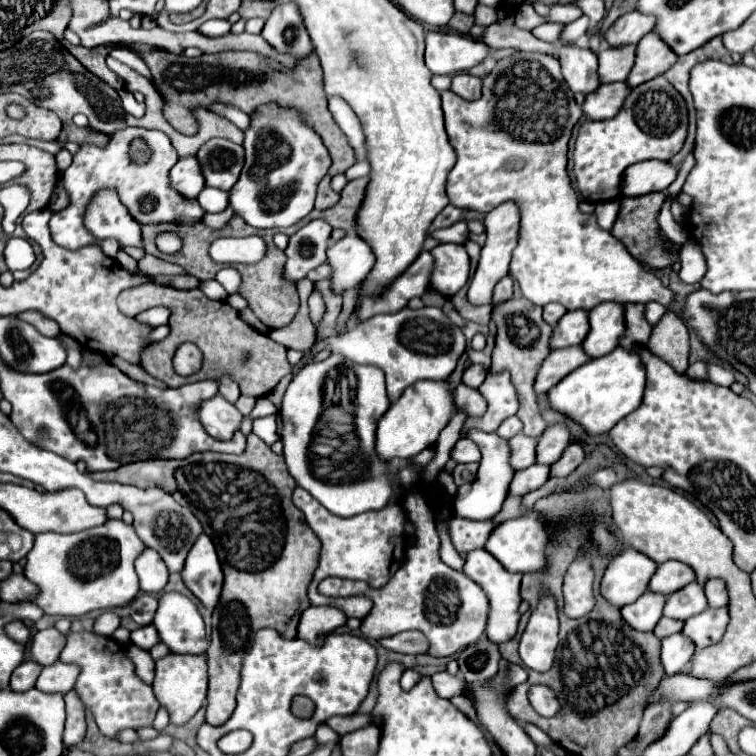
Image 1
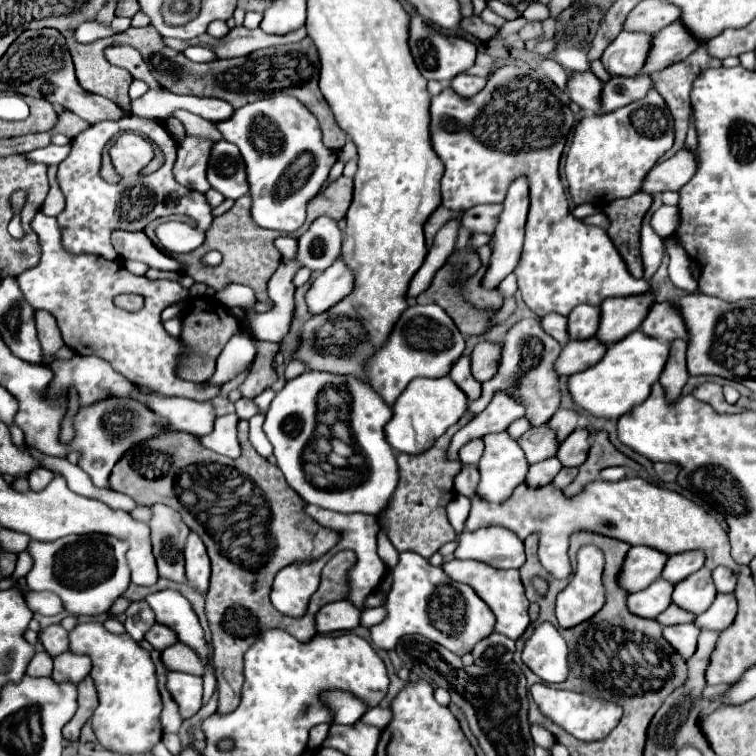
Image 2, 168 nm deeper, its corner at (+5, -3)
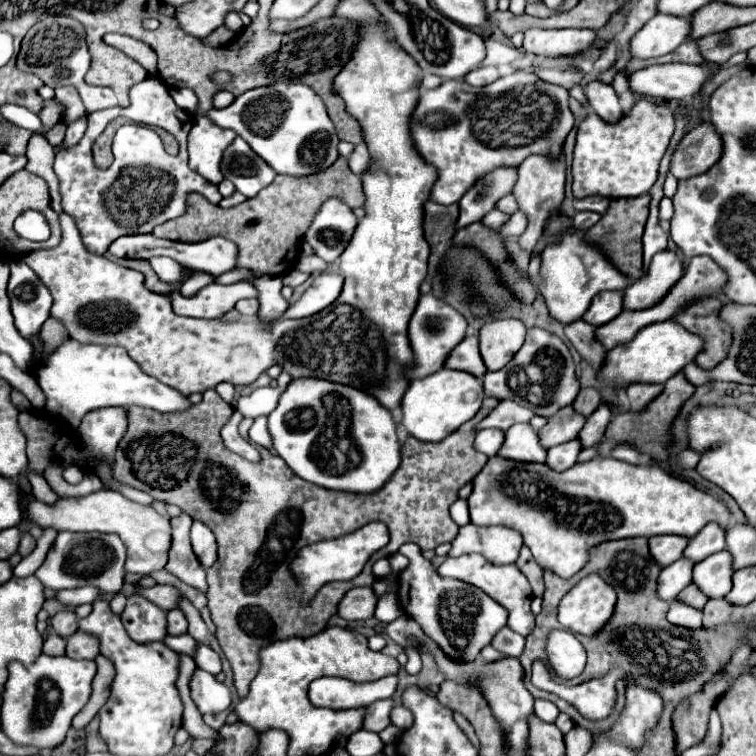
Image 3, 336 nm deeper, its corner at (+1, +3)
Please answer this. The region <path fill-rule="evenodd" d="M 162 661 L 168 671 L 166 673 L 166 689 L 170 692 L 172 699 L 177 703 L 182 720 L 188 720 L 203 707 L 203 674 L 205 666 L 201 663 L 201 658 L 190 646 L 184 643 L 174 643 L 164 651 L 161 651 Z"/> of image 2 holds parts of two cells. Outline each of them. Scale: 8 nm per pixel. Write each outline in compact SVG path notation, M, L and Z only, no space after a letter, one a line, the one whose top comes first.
M174 643L164 651L161 651L162 661L168 670L191 673L194 676L203 676L205 666L201 663L201 658L190 646L184 643Z
M168 671L166 689L177 703L182 720L188 720L203 707L203 676Z

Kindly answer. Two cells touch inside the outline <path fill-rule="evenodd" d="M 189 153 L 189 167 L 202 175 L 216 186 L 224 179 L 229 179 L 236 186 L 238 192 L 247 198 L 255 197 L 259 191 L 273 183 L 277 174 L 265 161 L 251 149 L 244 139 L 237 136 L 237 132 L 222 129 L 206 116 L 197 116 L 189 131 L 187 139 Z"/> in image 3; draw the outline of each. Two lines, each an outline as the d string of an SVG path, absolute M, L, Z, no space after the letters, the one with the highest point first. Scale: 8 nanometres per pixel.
M197 116L187 139L189 167L218 186L225 179L221 170L223 155L236 137L237 132L222 129L209 117Z
M240 136L226 148L221 170L225 179L232 181L236 190L247 198L258 195L258 192L273 183L277 176L272 167L265 164Z

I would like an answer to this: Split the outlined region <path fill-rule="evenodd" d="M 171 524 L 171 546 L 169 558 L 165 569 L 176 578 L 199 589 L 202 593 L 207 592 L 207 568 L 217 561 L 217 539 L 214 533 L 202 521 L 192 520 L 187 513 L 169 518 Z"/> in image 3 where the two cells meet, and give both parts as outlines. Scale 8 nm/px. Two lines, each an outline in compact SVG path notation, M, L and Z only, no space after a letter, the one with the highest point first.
M187 513L169 518L171 524L171 546L169 558L165 569L176 578L199 589L202 593L207 592L207 568L204 568L198 561L198 557L192 550L189 537L192 517Z
M193 520L189 534L192 550L204 568L210 568L217 561L217 539L202 521Z

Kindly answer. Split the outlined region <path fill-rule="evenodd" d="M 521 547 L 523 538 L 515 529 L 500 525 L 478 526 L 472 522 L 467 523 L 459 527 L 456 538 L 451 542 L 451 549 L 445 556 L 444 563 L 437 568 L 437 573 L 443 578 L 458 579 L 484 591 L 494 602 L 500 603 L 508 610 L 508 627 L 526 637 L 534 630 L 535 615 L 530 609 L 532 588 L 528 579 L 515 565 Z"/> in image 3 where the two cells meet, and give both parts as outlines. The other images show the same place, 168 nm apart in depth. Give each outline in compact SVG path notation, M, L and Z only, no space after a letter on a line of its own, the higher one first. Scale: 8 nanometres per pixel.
M471 522L459 527L447 556L479 554L492 565L501 566L515 564L521 547L523 538L515 529L500 525L478 526Z
M479 554L461 555L460 557L445 556L445 561L437 568L437 573L443 578L458 579L469 585L474 585L479 590L484 591L486 595L494 599L494 602L500 603L502 607L508 610L509 616L507 625L512 631L520 633L526 637L534 630L534 618L531 611L533 592L525 575L515 564L492 565L486 558Z

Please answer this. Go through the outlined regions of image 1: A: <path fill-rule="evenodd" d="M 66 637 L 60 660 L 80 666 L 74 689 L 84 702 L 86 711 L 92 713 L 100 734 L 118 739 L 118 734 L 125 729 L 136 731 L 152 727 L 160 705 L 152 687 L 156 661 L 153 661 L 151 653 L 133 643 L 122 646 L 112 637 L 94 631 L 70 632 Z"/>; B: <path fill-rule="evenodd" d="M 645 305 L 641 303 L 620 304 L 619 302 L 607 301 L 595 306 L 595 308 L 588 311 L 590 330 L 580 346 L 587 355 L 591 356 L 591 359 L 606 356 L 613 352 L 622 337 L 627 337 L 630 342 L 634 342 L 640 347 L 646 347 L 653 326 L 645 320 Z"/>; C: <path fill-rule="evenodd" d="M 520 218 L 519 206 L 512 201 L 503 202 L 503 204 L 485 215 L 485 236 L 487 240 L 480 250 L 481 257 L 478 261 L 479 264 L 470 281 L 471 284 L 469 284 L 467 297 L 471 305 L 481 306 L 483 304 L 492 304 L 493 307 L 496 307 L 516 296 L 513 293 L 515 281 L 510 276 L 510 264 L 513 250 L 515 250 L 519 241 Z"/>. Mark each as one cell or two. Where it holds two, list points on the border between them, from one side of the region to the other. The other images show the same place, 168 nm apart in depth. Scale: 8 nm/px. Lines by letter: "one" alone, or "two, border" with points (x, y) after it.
A: two, border (126, 647), (125, 652), (134, 663), (135, 672), (151, 685)
B: two, border (624, 304), (623, 318), (626, 336)
C: two, border (509, 275), (505, 275), (494, 286), (491, 296), (492, 303)

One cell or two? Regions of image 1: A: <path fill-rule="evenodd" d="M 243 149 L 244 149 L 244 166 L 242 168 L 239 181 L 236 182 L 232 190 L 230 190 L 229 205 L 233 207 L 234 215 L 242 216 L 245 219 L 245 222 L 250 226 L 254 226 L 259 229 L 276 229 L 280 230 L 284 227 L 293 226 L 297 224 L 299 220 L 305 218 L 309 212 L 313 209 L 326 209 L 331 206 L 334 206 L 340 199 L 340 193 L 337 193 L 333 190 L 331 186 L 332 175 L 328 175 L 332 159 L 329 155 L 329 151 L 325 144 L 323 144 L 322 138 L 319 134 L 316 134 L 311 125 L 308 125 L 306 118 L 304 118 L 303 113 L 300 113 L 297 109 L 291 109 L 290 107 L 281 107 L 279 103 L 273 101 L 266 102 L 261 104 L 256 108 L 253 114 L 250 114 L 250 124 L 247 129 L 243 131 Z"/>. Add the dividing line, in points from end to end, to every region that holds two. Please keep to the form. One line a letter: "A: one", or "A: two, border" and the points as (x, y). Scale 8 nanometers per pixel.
A: two, border (327, 175), (317, 184), (313, 202), (314, 208)

